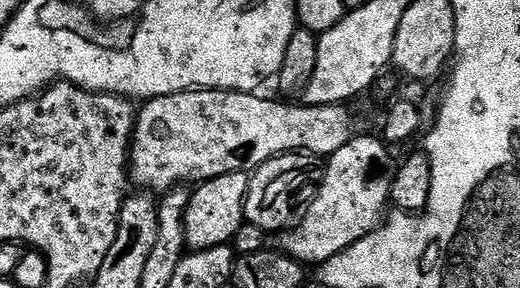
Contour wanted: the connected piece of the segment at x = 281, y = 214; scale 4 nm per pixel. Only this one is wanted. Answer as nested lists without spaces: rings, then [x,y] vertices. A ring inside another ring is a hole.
[[[288,152],[266,161],[261,168],[251,173],[244,203],[245,221],[254,226],[262,226],[262,230],[269,234],[283,233],[297,219],[298,213],[307,209],[320,193],[325,167],[325,157],[304,152]]]

